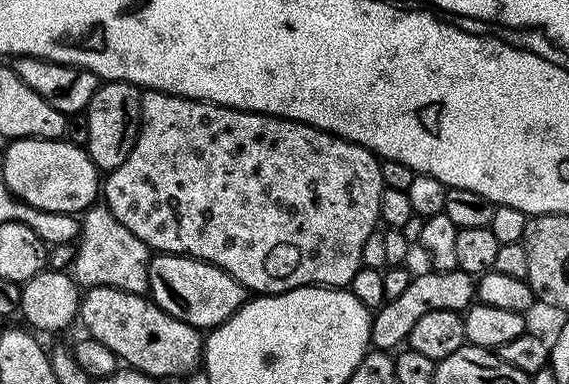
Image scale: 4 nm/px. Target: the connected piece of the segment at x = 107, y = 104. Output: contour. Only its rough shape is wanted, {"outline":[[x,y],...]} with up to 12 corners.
{"outline":[[105,81],[83,113],[83,147],[101,173],[131,157],[142,88]]}

